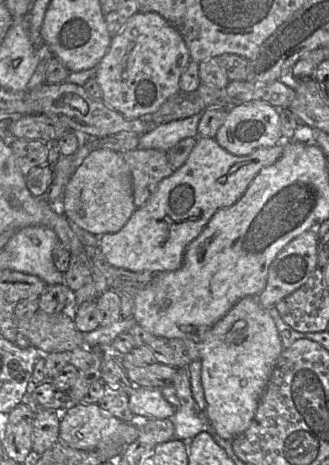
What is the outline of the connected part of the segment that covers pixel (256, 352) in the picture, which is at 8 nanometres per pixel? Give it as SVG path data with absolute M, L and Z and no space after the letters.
M244 297L201 336L199 351L208 422L220 437L233 441L250 426L273 367L283 351L276 324L269 310L262 307L256 297Z

